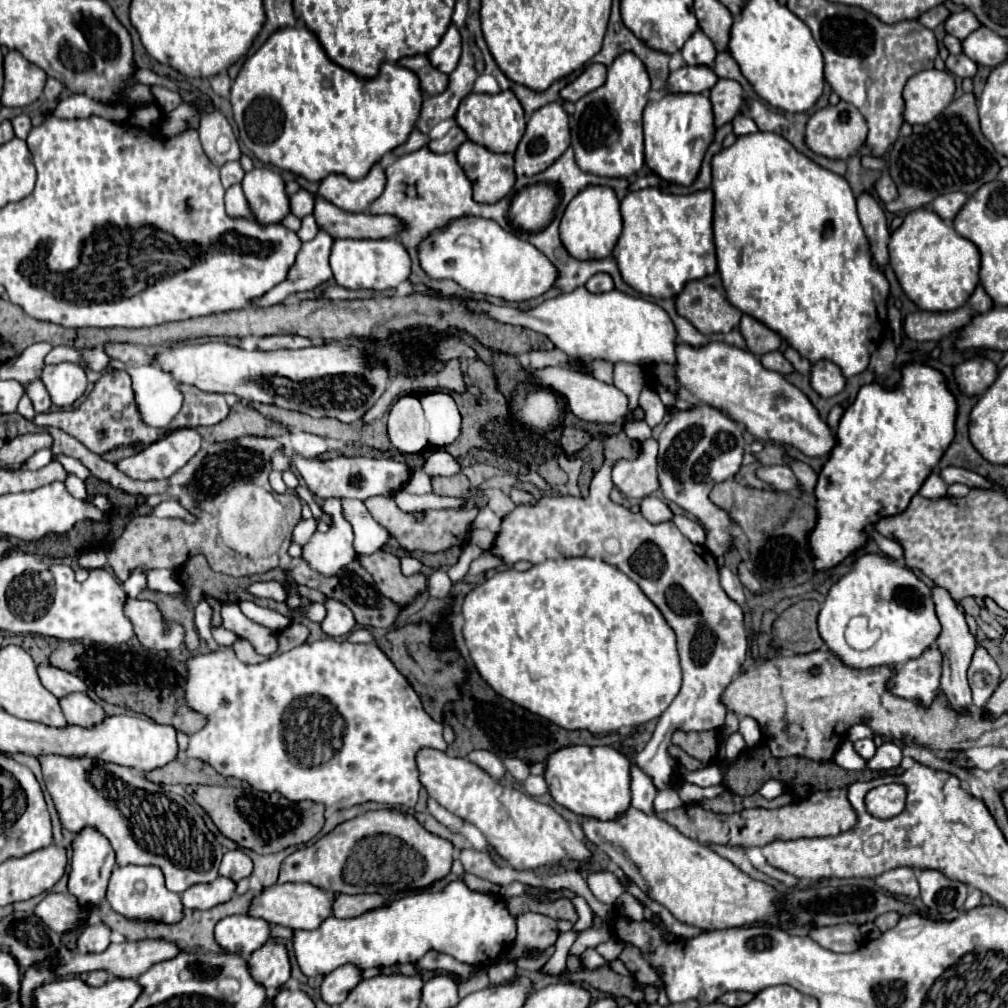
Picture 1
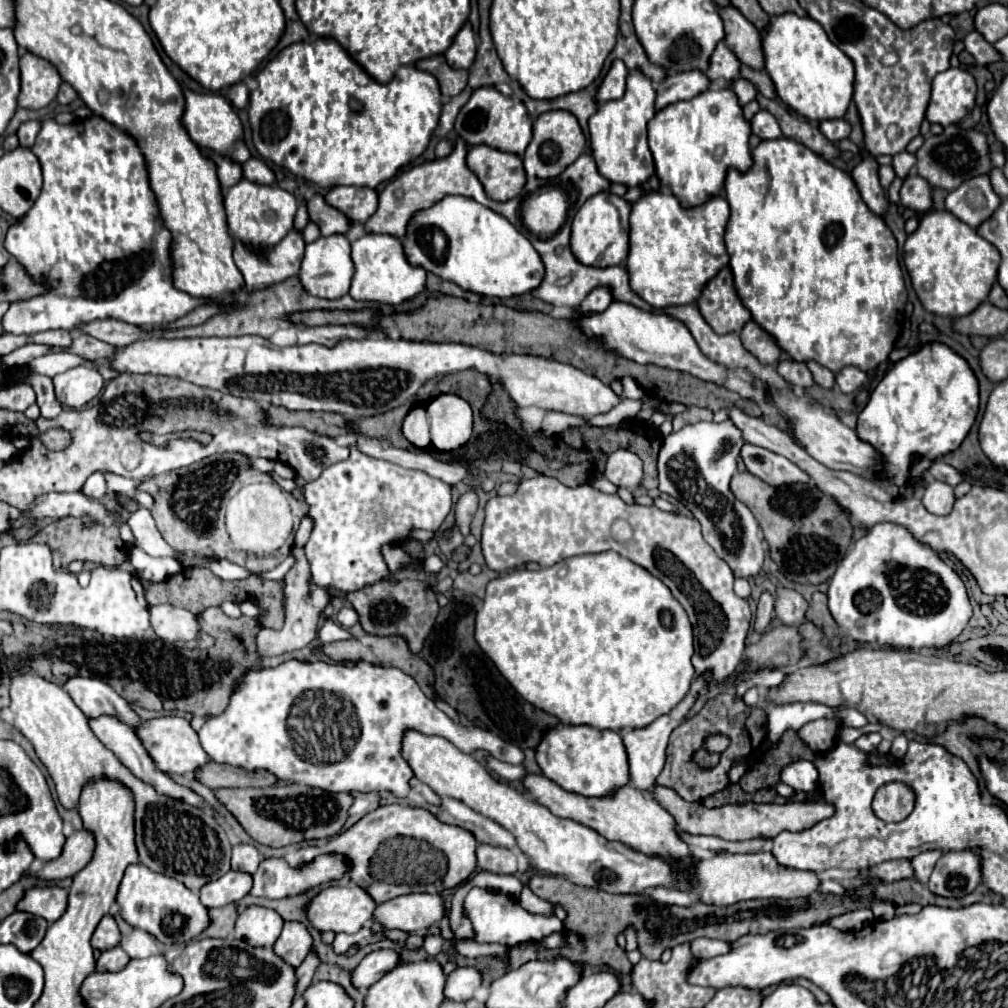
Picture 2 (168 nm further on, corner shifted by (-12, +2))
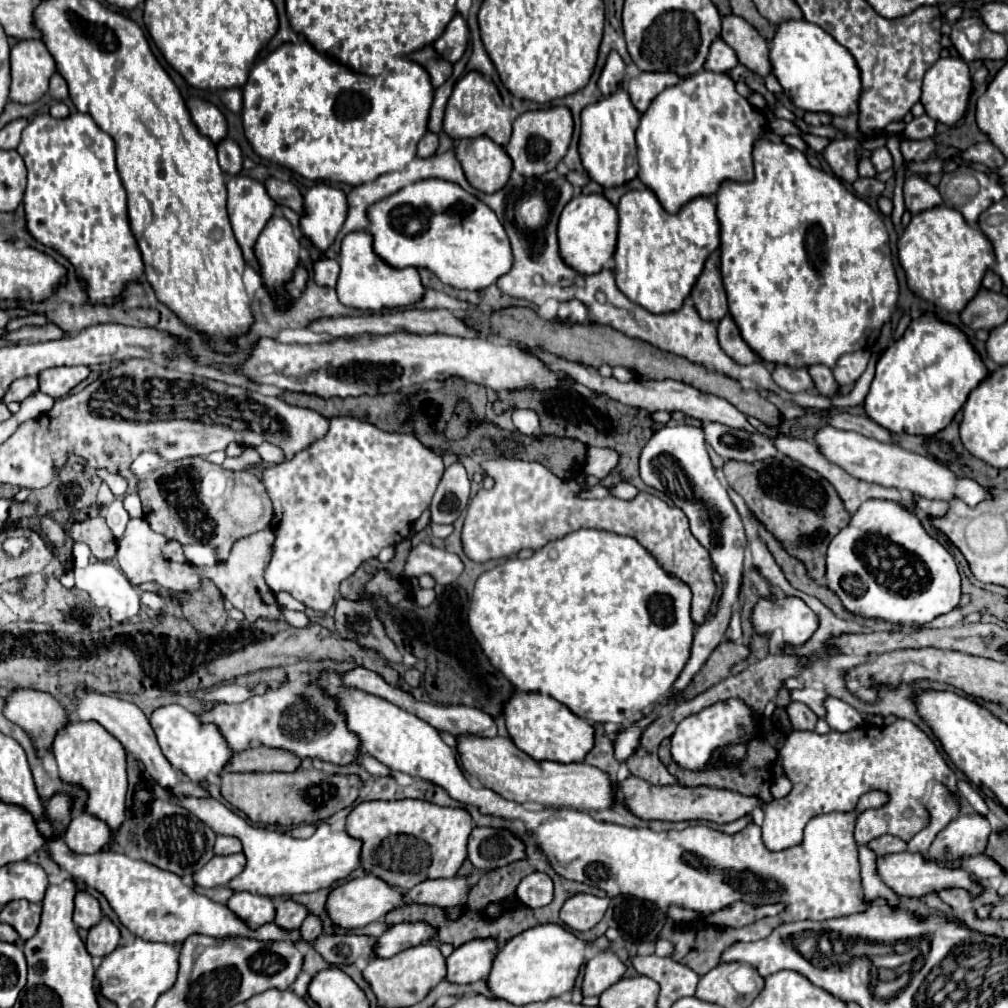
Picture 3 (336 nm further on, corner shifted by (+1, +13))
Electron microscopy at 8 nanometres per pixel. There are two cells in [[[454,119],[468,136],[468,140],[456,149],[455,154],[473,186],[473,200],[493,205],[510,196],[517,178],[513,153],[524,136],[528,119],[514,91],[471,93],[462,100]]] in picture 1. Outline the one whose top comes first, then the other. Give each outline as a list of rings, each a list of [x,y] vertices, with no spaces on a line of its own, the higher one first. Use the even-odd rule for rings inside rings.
[[[503,90],[498,94],[471,93],[462,100],[454,119],[471,142],[491,152],[513,154],[524,136],[528,118],[514,91]]]
[[[470,140],[464,141],[455,154],[473,186],[475,202],[493,205],[514,191],[517,175],[513,154],[491,152]]]

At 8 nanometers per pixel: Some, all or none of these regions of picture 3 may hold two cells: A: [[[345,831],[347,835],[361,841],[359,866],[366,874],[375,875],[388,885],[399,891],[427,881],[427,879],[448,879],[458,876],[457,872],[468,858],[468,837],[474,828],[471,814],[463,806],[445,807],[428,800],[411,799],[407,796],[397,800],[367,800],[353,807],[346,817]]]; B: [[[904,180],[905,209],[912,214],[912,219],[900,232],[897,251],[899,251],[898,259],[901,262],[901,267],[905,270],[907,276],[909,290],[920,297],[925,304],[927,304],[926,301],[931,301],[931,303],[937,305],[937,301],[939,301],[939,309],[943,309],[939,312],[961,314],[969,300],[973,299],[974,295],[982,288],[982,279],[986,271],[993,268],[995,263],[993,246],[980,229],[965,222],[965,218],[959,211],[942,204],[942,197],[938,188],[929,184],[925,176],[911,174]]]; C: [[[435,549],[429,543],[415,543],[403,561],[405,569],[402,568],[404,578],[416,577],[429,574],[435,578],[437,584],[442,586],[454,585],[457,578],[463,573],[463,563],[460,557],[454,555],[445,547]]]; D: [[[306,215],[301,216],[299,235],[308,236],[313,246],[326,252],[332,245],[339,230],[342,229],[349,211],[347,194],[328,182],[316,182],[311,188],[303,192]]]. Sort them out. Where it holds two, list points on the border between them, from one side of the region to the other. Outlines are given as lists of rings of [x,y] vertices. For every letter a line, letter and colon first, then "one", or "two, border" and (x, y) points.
A: one
B: two, border (942, 204), (926, 208), (912, 215)
C: one
D: one

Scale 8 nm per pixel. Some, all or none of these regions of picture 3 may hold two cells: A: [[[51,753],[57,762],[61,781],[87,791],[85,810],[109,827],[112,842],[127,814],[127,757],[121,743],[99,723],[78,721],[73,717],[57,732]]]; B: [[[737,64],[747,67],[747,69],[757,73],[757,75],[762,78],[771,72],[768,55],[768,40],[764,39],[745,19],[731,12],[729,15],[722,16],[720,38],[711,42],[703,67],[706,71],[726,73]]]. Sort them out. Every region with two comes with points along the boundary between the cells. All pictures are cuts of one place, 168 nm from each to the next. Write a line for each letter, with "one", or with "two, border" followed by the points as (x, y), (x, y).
A: one
B: two, border (720, 37), (735, 53), (738, 63)

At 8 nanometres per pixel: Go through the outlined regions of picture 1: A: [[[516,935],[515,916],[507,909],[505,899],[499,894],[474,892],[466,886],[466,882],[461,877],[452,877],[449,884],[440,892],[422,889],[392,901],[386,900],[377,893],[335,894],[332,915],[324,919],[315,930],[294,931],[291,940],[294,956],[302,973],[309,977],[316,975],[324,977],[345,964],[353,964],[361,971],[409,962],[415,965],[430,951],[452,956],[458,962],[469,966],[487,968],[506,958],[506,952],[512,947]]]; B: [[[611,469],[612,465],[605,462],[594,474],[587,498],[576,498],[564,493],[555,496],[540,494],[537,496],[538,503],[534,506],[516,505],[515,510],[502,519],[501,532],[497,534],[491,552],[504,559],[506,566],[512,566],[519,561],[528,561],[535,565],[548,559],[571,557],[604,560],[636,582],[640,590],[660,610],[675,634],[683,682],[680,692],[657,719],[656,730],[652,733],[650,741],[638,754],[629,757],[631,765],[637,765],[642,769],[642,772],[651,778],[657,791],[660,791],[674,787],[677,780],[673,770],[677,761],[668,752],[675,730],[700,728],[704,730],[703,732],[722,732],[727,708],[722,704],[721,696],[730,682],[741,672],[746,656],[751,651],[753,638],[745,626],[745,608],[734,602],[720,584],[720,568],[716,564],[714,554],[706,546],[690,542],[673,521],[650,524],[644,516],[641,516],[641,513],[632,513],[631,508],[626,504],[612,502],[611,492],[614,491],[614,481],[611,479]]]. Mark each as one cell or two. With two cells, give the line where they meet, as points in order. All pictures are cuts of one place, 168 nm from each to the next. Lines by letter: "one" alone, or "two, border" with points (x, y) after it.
A: two, border (386, 900), (382, 905), (372, 907), (353, 917), (340, 918), (332, 915)
B: one

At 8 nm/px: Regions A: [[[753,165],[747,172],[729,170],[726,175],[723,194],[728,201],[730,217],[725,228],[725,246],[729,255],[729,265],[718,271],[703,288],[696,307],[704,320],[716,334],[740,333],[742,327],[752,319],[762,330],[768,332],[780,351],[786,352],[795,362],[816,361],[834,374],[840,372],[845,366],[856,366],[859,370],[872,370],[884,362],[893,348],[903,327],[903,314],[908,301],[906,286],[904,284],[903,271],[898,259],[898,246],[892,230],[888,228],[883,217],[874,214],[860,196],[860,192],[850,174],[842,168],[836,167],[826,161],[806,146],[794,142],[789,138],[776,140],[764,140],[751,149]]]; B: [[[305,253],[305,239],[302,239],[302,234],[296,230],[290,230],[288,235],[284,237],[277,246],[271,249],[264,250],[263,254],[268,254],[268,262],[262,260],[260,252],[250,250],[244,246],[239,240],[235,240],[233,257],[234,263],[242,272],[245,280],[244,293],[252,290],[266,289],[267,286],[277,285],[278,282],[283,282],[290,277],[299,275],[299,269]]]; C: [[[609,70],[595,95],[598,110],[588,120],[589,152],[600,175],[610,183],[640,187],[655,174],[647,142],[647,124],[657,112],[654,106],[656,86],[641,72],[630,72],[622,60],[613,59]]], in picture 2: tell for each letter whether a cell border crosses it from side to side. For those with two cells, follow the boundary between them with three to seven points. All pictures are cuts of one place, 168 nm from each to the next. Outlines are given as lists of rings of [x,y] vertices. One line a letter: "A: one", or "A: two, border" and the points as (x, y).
A: two, border (729, 265), (735, 292), (740, 298), (741, 303), (748, 310), (751, 318)
B: one
C: two, border (630, 72), (626, 77), (623, 95), (618, 99), (610, 99), (598, 104)

